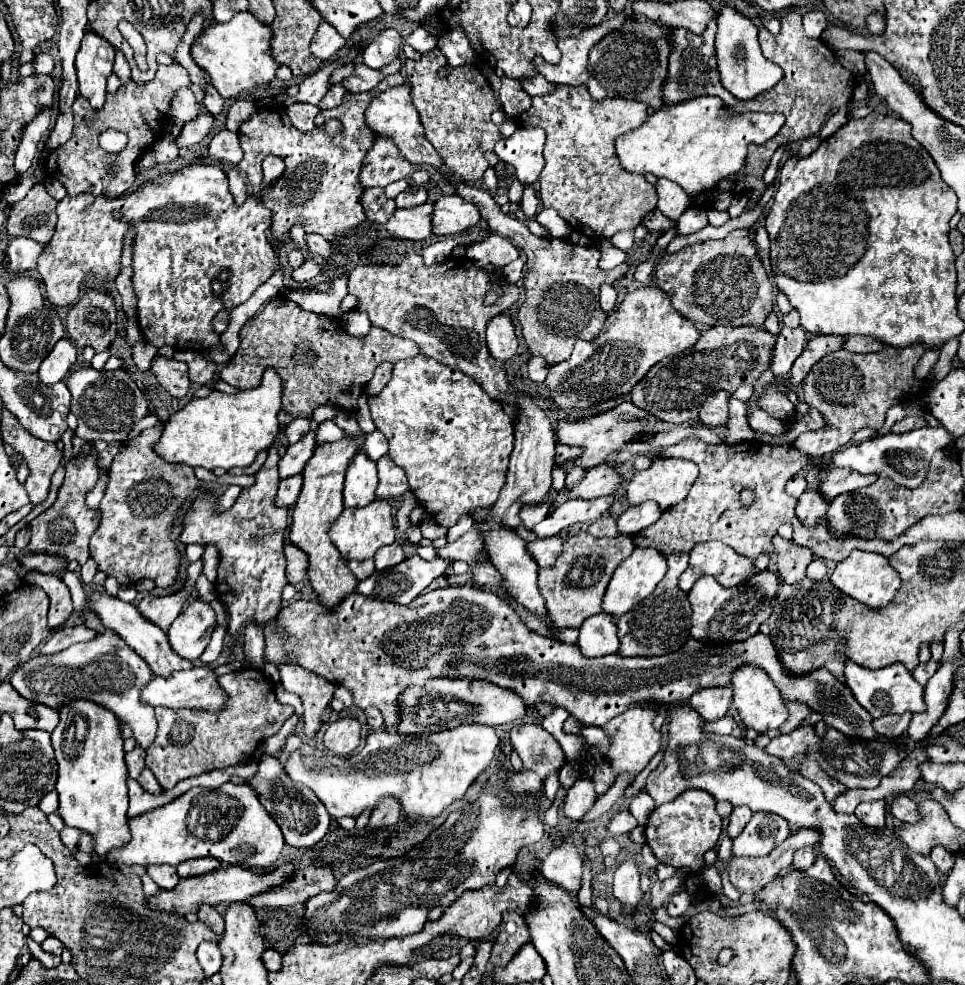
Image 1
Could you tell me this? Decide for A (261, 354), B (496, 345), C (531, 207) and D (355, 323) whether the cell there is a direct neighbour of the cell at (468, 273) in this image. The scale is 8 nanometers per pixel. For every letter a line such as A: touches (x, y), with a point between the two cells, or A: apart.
A: touches (398, 336)
B: touches (486, 341)
C: apart
D: touches (366, 314)

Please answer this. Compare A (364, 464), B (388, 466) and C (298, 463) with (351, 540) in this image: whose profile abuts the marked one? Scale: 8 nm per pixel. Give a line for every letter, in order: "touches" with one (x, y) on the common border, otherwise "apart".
A: touches (361, 506)
B: touches (383, 498)
C: apart

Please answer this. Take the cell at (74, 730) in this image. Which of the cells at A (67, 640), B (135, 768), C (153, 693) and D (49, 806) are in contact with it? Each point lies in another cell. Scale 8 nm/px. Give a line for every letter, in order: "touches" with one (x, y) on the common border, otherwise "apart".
A: apart
B: touches (126, 765)
C: apart
D: touches (58, 799)

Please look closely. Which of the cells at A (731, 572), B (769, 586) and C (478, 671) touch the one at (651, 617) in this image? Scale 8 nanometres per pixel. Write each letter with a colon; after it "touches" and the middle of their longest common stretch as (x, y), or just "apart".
A: touches (681, 574)
B: touches (691, 613)
C: touches (654, 655)

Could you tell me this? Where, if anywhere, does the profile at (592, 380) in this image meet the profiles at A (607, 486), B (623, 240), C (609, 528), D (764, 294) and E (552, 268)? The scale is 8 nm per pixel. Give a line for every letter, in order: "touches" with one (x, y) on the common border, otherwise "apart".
A: apart
B: apart
C: apart
D: touches (673, 304)
E: touches (581, 339)

